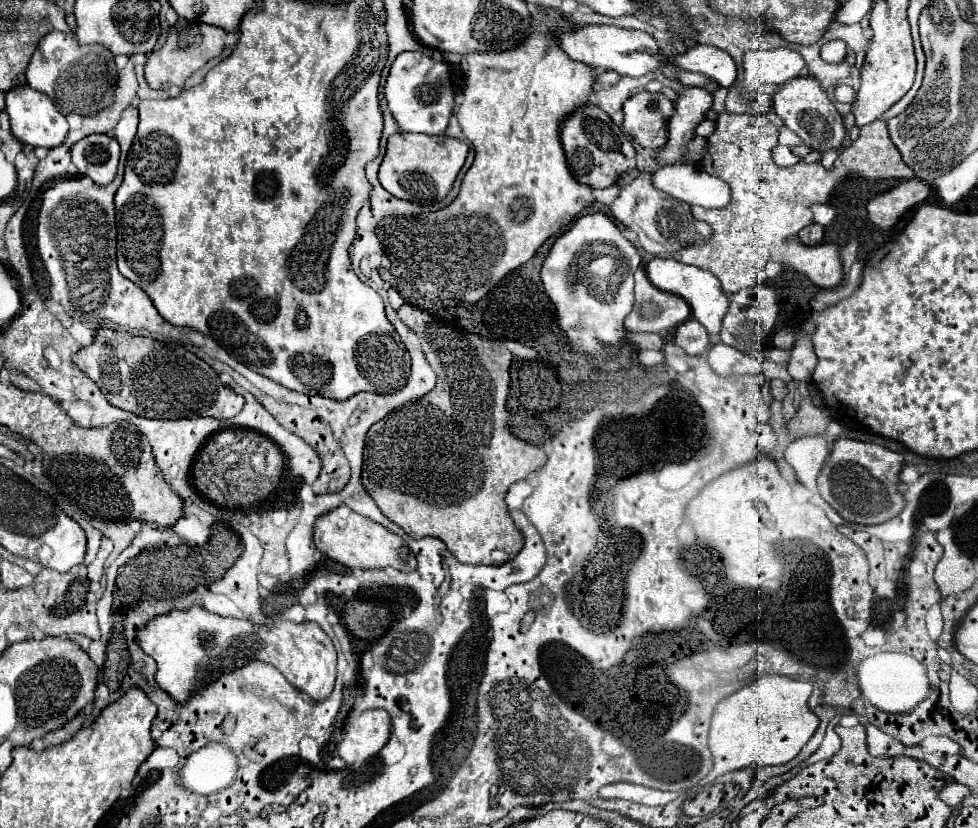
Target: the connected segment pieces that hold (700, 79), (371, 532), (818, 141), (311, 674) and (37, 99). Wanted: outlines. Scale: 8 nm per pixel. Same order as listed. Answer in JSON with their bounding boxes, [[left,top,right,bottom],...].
[[679,72,713,86],[315,504,417,572],[773,76,847,170],[137,606,337,704],[5,86,69,148]]

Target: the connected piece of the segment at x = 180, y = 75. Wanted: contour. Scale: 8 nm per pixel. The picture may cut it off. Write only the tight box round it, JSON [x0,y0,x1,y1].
[145,20,225,90]

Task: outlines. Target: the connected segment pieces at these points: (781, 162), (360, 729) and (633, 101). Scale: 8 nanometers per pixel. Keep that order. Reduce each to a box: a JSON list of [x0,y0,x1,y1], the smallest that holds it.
[[773,144,799,168],[337,710,389,766],[623,92,673,148]]

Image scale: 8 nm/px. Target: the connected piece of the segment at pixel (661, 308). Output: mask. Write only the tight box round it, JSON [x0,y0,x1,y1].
[625,266,691,334]

